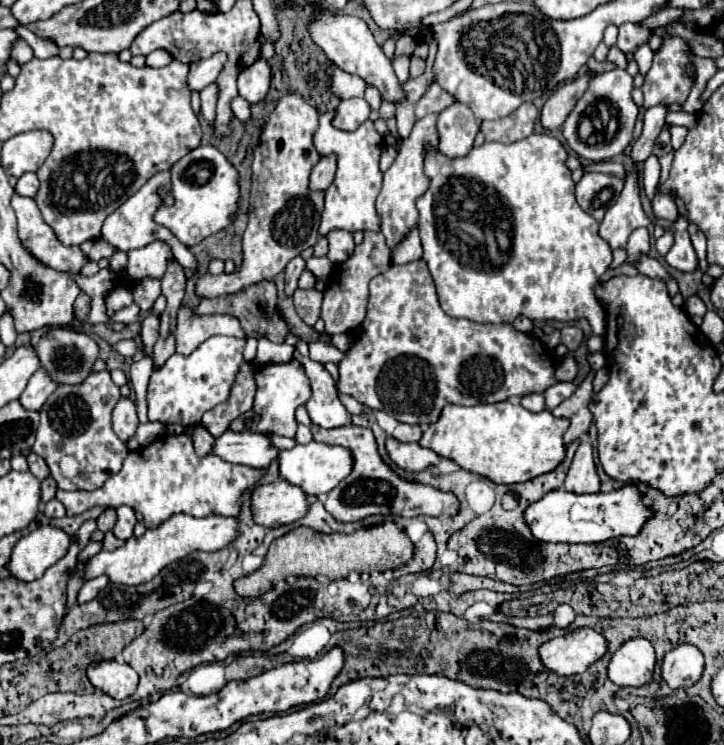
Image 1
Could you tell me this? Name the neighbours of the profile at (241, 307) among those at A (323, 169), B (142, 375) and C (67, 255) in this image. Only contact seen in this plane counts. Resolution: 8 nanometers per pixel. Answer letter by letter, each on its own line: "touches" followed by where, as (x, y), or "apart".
A: apart
B: apart
C: apart

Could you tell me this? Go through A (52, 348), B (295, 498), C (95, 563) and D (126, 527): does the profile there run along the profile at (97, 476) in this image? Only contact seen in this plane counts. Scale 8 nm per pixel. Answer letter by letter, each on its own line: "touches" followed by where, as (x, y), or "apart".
A: touches (76, 384)
B: apart
C: apart
D: apart

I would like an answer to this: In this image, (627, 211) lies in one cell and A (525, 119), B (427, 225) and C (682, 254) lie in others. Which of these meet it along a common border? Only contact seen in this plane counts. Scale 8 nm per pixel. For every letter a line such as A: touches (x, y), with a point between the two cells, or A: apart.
A: apart
B: touches (603, 238)
C: apart

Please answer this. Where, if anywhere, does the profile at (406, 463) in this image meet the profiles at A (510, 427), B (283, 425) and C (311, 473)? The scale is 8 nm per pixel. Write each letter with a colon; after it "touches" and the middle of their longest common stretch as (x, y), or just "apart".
A: touches (429, 449)
B: apart
C: apart

